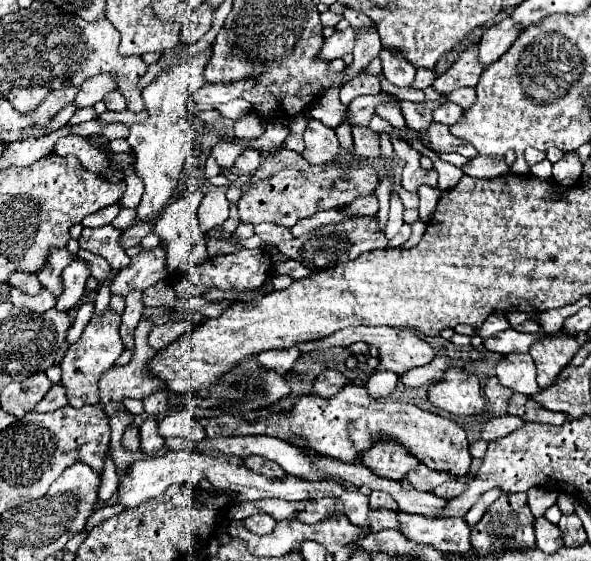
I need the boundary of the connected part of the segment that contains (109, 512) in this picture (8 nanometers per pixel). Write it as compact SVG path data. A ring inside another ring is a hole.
M116 504L115 506L104 507L100 510L95 511L86 523L84 531L90 532L96 525L98 525L101 521L106 520L107 518L113 517L119 513L121 513L126 508L121 506L120 504Z

